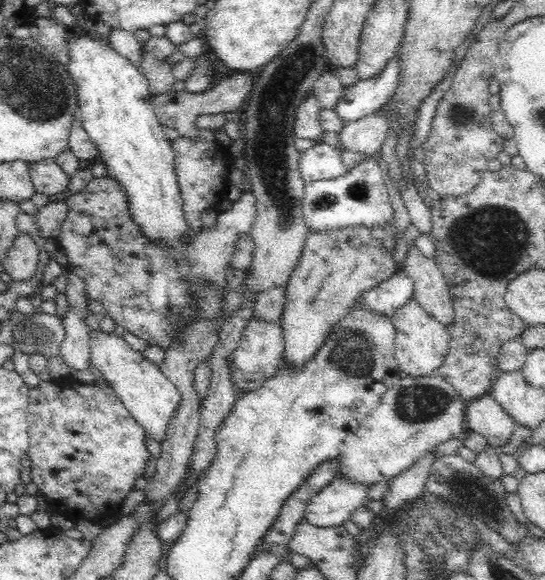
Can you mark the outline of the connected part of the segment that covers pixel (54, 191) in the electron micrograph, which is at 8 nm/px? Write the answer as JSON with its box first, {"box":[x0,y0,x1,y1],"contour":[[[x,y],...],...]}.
{"box":[29,158,70,198],"contour":[[[52,158],[31,163],[29,173],[35,192],[54,198],[66,192],[70,181],[70,176],[67,176]]]}

